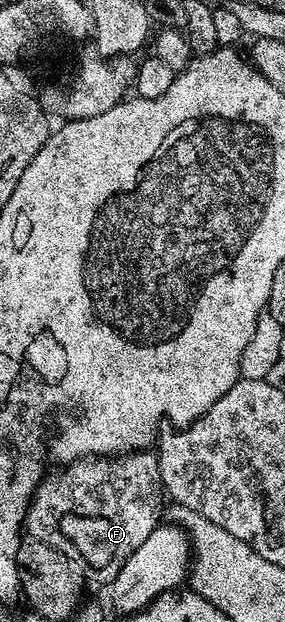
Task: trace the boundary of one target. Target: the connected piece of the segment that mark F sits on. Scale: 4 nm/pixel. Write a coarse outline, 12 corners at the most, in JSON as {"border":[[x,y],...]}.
{"border":[[152,451],[45,476],[27,536],[111,583],[161,524]]}

